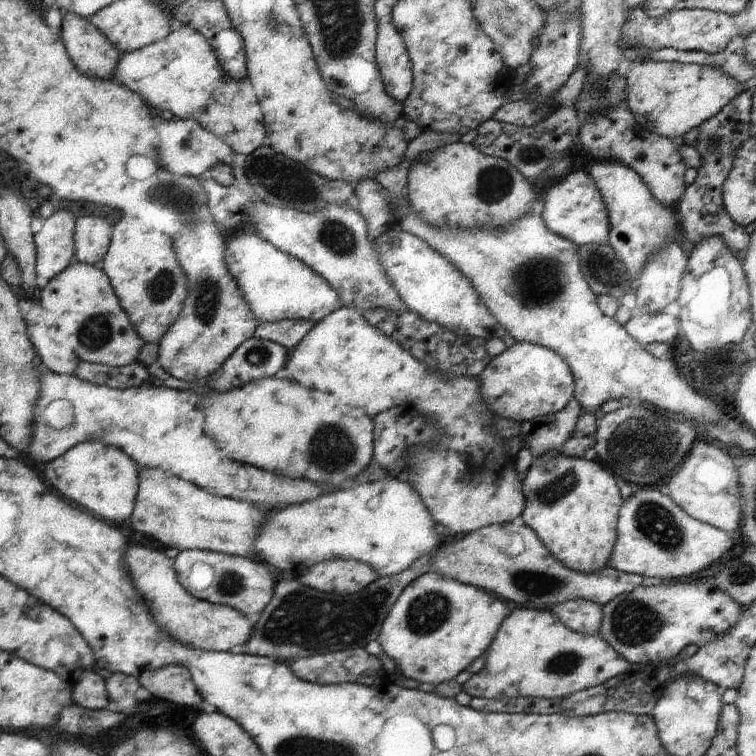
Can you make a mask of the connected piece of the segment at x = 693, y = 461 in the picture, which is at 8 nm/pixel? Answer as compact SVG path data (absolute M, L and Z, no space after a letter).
M702 440L694 442L682 466L666 480L665 492L688 515L724 532L735 531L742 522L739 474L728 451Z

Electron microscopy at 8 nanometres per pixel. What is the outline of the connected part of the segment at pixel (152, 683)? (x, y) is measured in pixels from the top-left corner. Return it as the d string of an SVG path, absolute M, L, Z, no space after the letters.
M168 664L158 670L142 671L138 679L140 686L144 686L153 697L192 708L203 701L186 666Z

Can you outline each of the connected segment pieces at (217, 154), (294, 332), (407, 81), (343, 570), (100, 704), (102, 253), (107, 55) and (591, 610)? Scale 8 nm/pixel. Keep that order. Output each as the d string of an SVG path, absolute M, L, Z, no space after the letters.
M172 118L170 121L160 122L156 126L156 132L160 136L160 146L158 146L160 163L158 163L158 166L162 165L170 170L182 170L186 176L198 178L203 176L212 166L216 166L216 164L235 167L236 162L238 162L238 165L242 165L242 162L244 162L244 156L234 152L232 148L224 144L223 140L216 138L214 134L208 132L192 119Z
M286 319L280 322L260 322L254 330L254 337L274 341L292 350L317 322Z
M377 23L375 55L384 90L392 100L403 103L412 92L413 64L394 24Z
M342 558L320 562L296 576L298 582L316 590L336 594L356 594L378 580L380 574L358 560Z
M86 670L81 680L73 682L73 702L86 710L104 710L110 703L105 680L92 670Z
M84 216L75 219L75 259L86 264L104 262L113 228L104 218Z
M72 12L64 14L61 26L62 42L72 64L90 78L112 79L121 51L86 18Z
M576 599L548 608L554 616L574 632L598 635L602 622L602 608L596 602Z

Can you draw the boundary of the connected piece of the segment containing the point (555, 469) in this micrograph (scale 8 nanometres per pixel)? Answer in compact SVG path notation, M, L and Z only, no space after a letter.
M558 451L537 458L536 464L532 464L522 477L525 505L521 517L548 552L566 568L582 574L592 574L608 567L624 501L618 478L597 460L570 458L558 454Z

